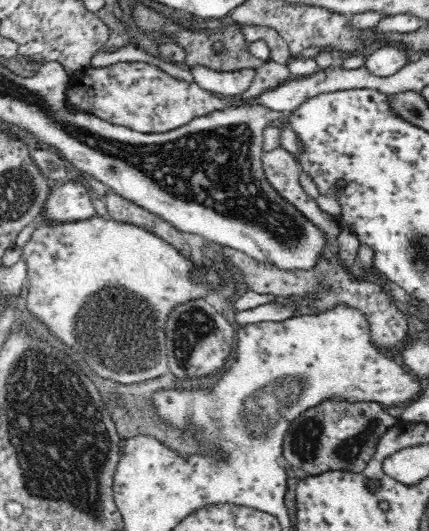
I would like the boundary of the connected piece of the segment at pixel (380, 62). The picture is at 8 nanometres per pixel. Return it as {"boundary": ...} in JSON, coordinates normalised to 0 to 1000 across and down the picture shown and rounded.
{"boundary":[[[925,85],[890,87],[862,104],[851,105],[844,124],[874,145],[907,145],[949,121],[942,94]]]}

